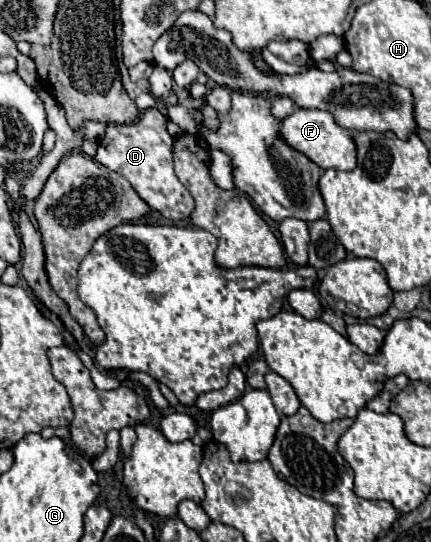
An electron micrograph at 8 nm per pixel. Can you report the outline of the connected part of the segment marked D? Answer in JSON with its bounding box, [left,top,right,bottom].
[94,108,194,220]

